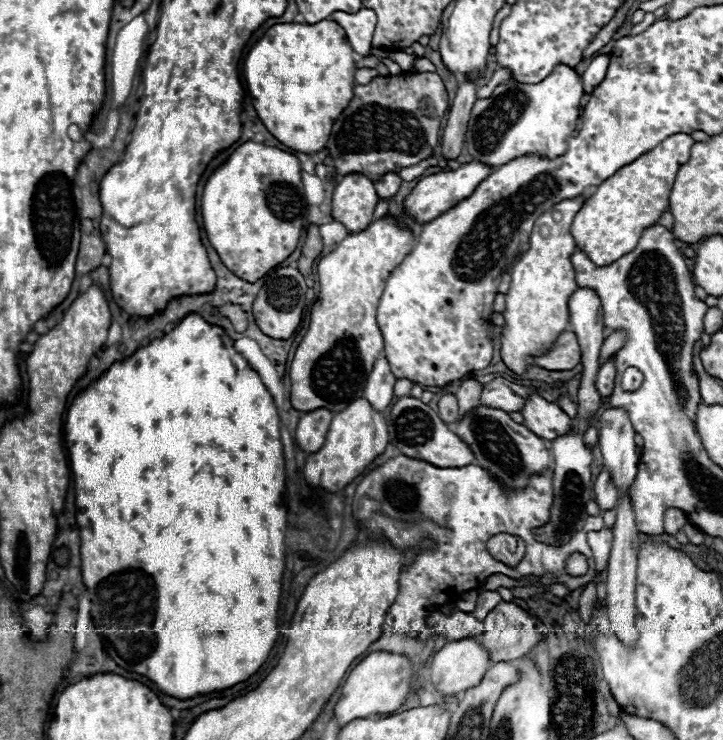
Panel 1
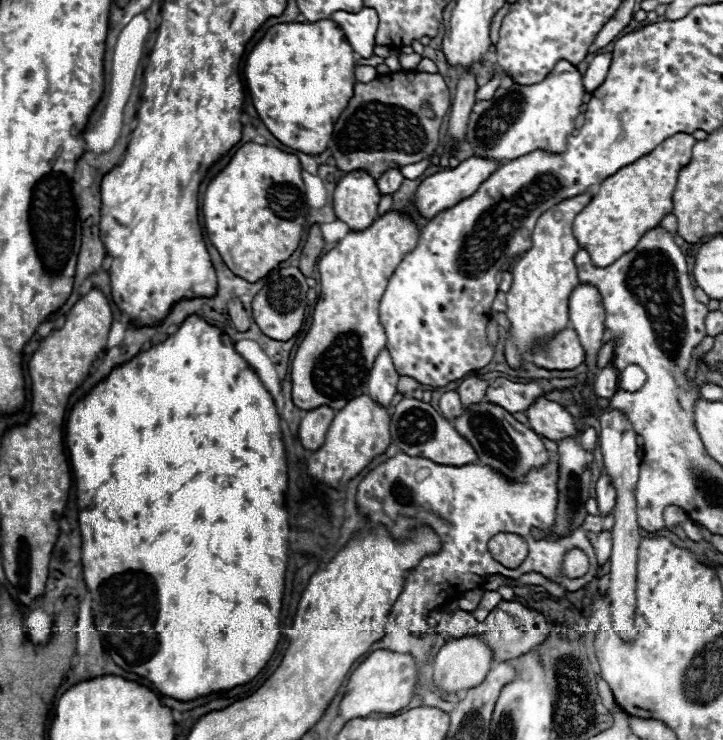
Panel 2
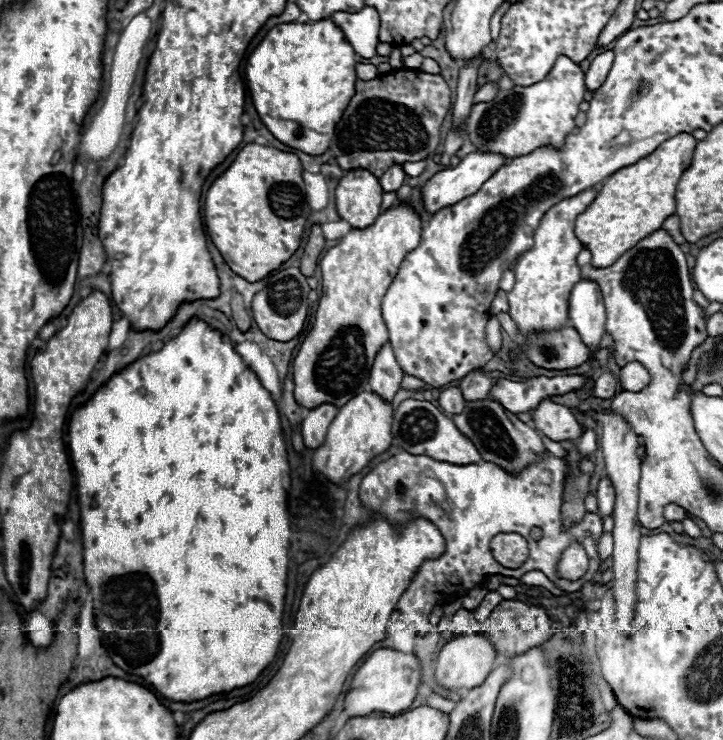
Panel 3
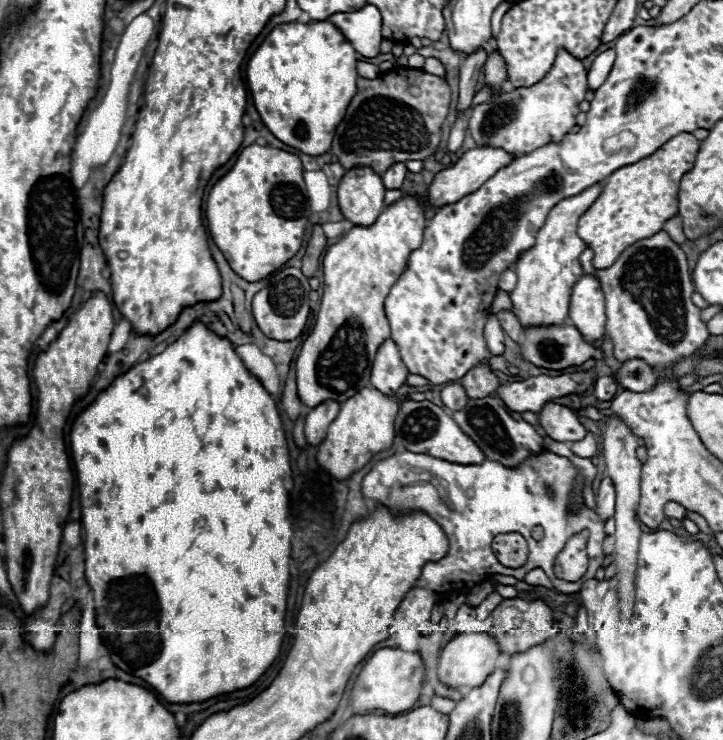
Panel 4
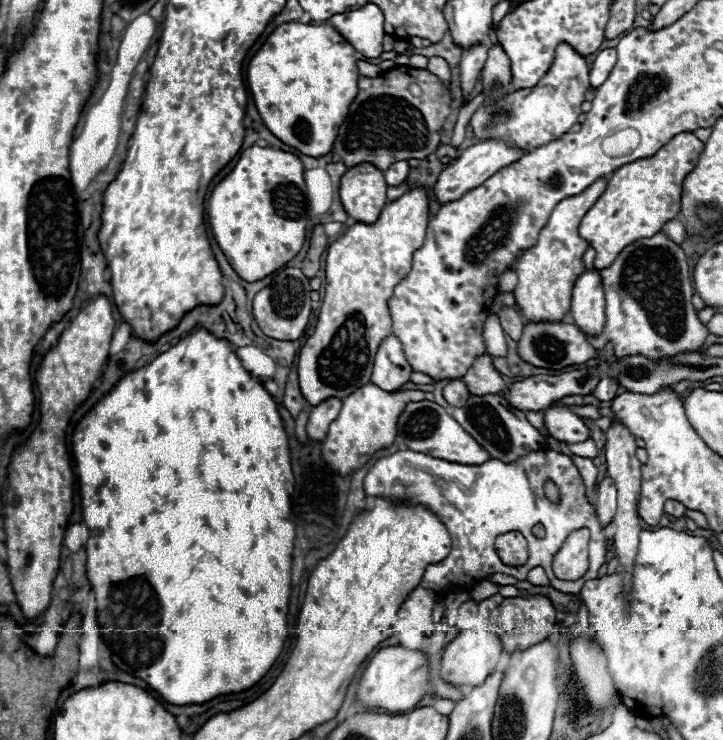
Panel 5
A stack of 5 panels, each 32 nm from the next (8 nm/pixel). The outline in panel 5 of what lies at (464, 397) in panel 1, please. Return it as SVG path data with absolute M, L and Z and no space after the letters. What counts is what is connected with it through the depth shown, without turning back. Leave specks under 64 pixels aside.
M482 356L474 362L474 366L464 374L464 384L470 396L484 396L484 394L500 394L506 388L506 382L492 366L492 356Z

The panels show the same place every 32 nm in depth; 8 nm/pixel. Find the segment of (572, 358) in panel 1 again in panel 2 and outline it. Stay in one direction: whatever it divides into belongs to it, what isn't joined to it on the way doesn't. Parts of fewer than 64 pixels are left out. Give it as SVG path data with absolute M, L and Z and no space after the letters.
M572 328L558 332L548 344L540 346L528 360L546 370L572 370L584 362L584 350Z

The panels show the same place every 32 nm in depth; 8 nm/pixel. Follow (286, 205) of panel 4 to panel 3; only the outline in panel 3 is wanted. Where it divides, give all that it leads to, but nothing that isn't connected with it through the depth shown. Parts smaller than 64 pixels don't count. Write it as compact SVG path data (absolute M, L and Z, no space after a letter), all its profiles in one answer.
M246 144L228 166L208 188L204 198L204 224L208 238L220 250L224 262L234 274L240 274L248 282L258 282L286 262L300 246L304 224L310 216L310 206L306 202L306 188L302 180L302 164L296 154L282 152L278 148Z

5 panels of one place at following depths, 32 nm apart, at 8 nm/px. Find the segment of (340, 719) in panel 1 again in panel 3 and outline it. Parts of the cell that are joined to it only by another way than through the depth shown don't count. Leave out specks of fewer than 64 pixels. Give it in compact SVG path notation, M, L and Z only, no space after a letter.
M390 648L374 650L366 662L356 670L350 688L344 698L344 712L348 718L368 716L370 712L388 712L398 714L406 710L416 698L416 690L420 684L420 664L414 654L396 652Z

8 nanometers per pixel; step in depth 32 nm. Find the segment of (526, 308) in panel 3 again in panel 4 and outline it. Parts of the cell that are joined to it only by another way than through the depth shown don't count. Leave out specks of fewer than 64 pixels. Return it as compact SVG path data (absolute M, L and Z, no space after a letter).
M602 182L596 186L590 186L588 190L564 198L558 202L546 216L544 226L536 234L536 244L522 252L514 264L516 272L516 288L510 292L512 300L512 314L518 318L522 330L530 326L562 326L568 318L568 306L570 306L570 292L572 286L582 276L582 266L578 262L578 256L586 248L586 244L576 234L578 218L592 206L592 202L602 192Z

